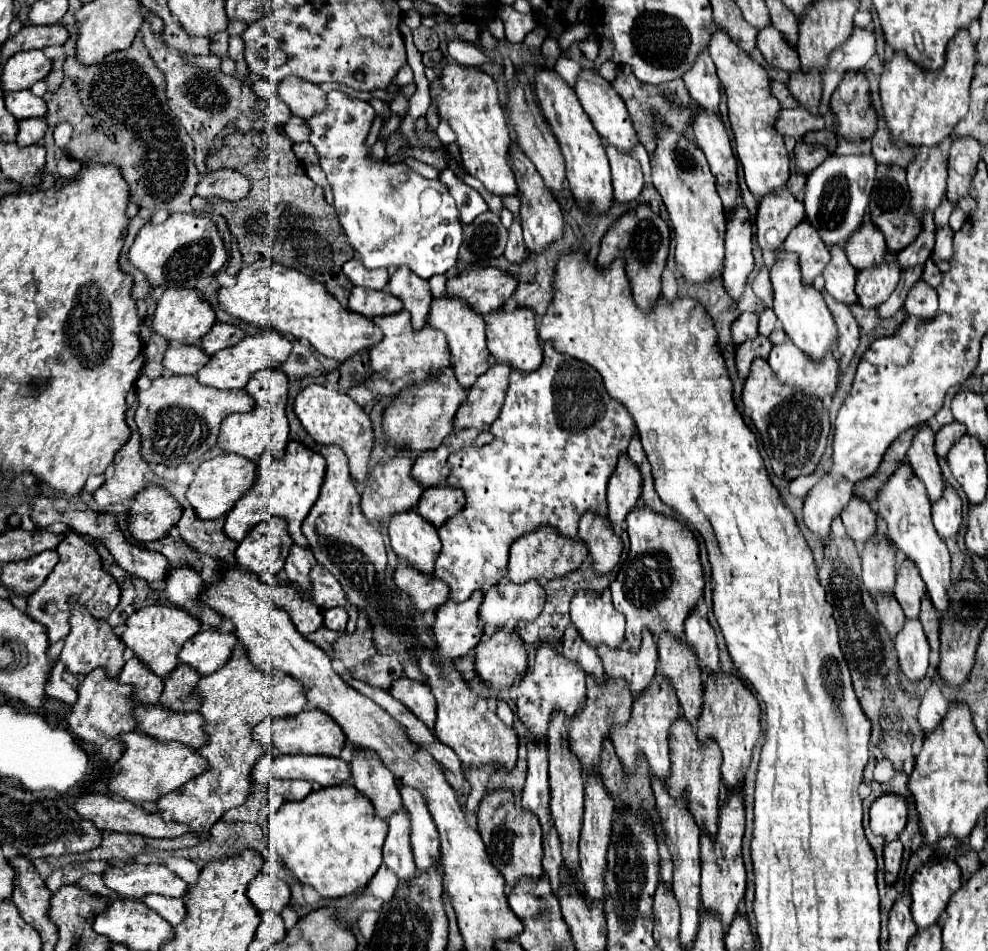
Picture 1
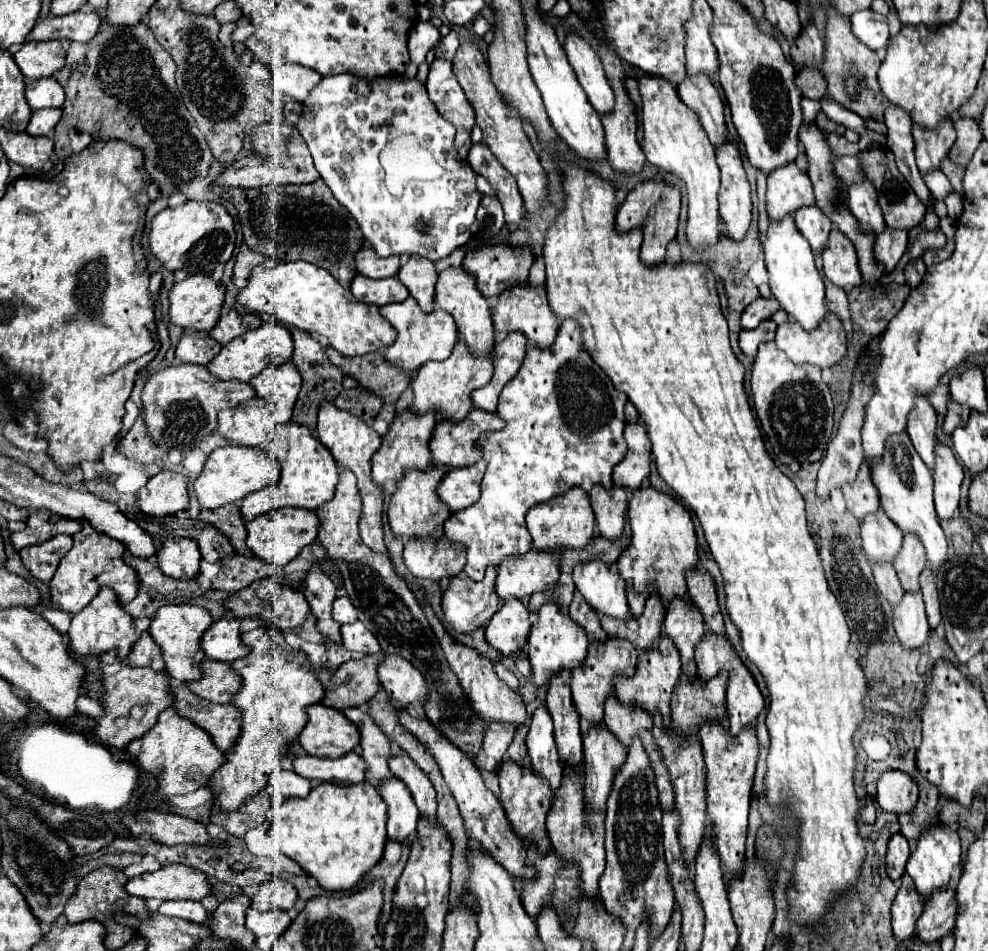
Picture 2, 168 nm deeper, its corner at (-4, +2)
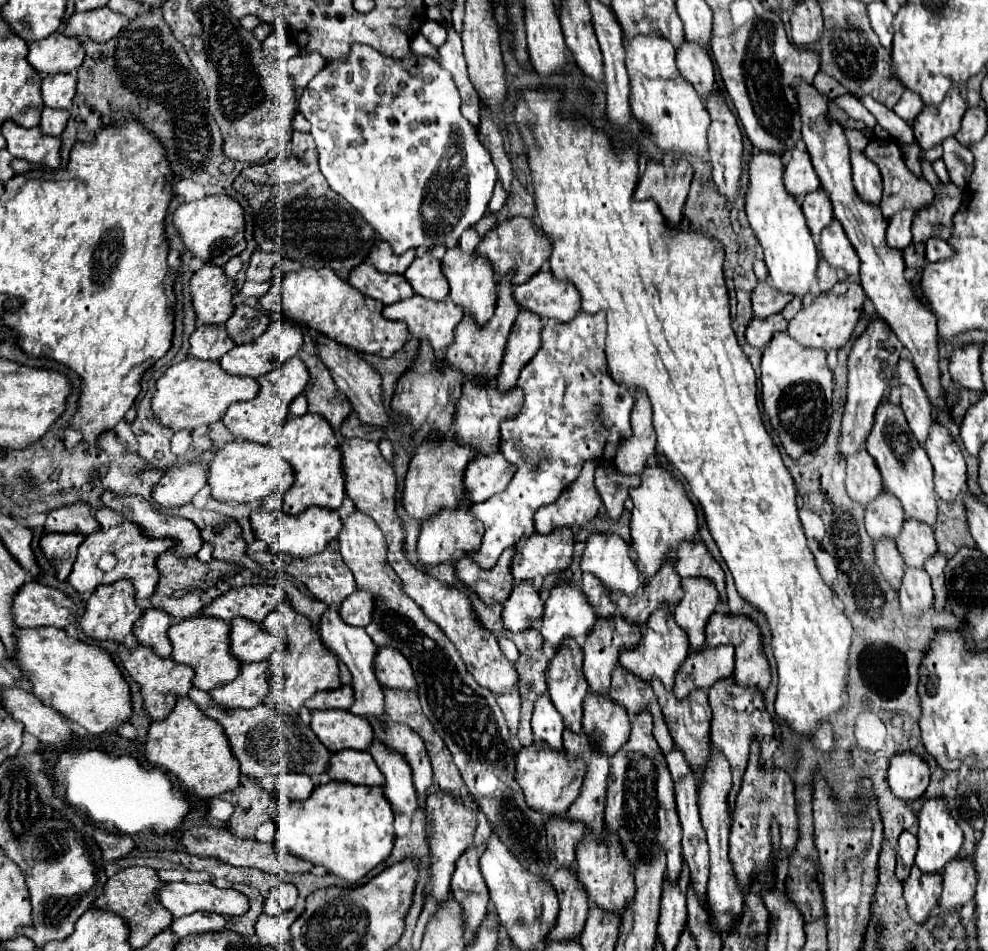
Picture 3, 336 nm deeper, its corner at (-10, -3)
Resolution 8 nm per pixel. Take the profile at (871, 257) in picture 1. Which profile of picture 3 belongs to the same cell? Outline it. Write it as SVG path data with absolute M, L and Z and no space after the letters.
M858 150L850 152L850 160L852 160L852 180L858 196L868 204L878 206L882 200L882 176L878 166L872 164L864 156L864 152Z

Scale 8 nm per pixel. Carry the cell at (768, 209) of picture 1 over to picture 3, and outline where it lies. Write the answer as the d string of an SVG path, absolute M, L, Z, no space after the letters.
M802 146L790 152L790 158L784 164L784 186L786 192L792 194L798 204L802 204L806 194L816 192L820 188L818 176L810 164L810 156Z

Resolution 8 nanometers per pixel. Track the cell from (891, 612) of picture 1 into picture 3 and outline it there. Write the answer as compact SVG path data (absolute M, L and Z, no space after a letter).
M882 540L882 544L876 544L876 564L878 564L880 572L884 574L886 582L894 590L900 590L902 576L904 576L904 564L902 564L902 556L896 550L894 542Z

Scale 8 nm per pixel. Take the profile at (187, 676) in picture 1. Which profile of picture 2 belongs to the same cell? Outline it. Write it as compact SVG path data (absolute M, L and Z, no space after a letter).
M208 659L202 663L202 679L188 683L188 687L212 703L230 703L232 695L240 691L240 677L232 671L232 665Z

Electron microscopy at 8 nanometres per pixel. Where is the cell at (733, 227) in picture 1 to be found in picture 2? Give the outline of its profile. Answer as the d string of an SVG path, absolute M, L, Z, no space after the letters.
M726 139L720 147L716 147L716 163L720 167L720 217L726 223L726 235L738 241L746 235L752 219L750 185L742 167L738 145Z

